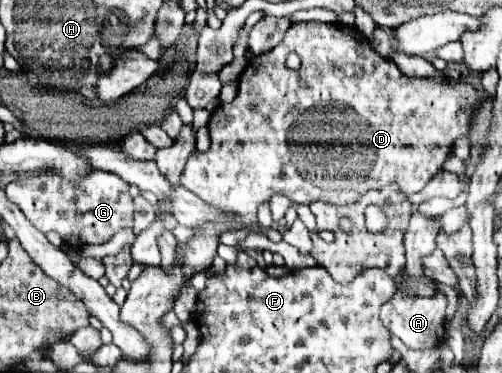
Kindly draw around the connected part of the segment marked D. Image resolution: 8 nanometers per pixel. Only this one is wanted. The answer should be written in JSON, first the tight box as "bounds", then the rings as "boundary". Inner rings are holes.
{"bounds":[182,21,482,227],"boundary":[[[318,21],[294,23],[286,31],[284,41],[266,53],[266,61],[258,57],[248,61],[238,79],[236,99],[214,109],[208,123],[212,145],[206,153],[188,157],[182,185],[212,207],[236,213],[236,225],[240,227],[256,223],[256,207],[274,193],[282,193],[298,205],[310,205],[314,201],[352,205],[370,189],[398,185],[400,193],[408,197],[418,193],[426,181],[442,169],[454,141],[462,135],[468,137],[472,107],[480,101],[482,93],[468,83],[438,83],[432,79],[406,77],[391,60],[380,57],[370,47],[370,41],[354,27]],[[290,51],[298,53],[302,59],[298,71],[290,71],[284,65]],[[324,113],[336,115],[338,119],[320,121],[320,115]],[[322,141],[344,141],[348,145],[322,145]]]}

